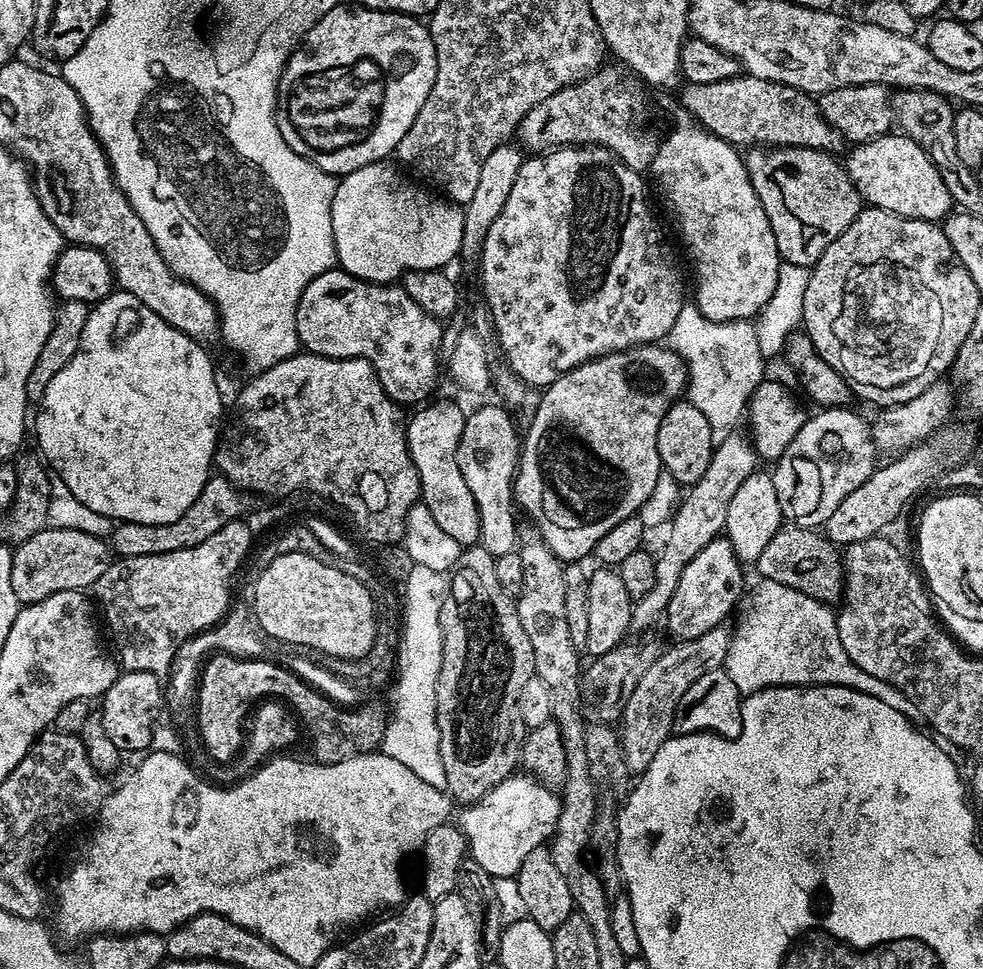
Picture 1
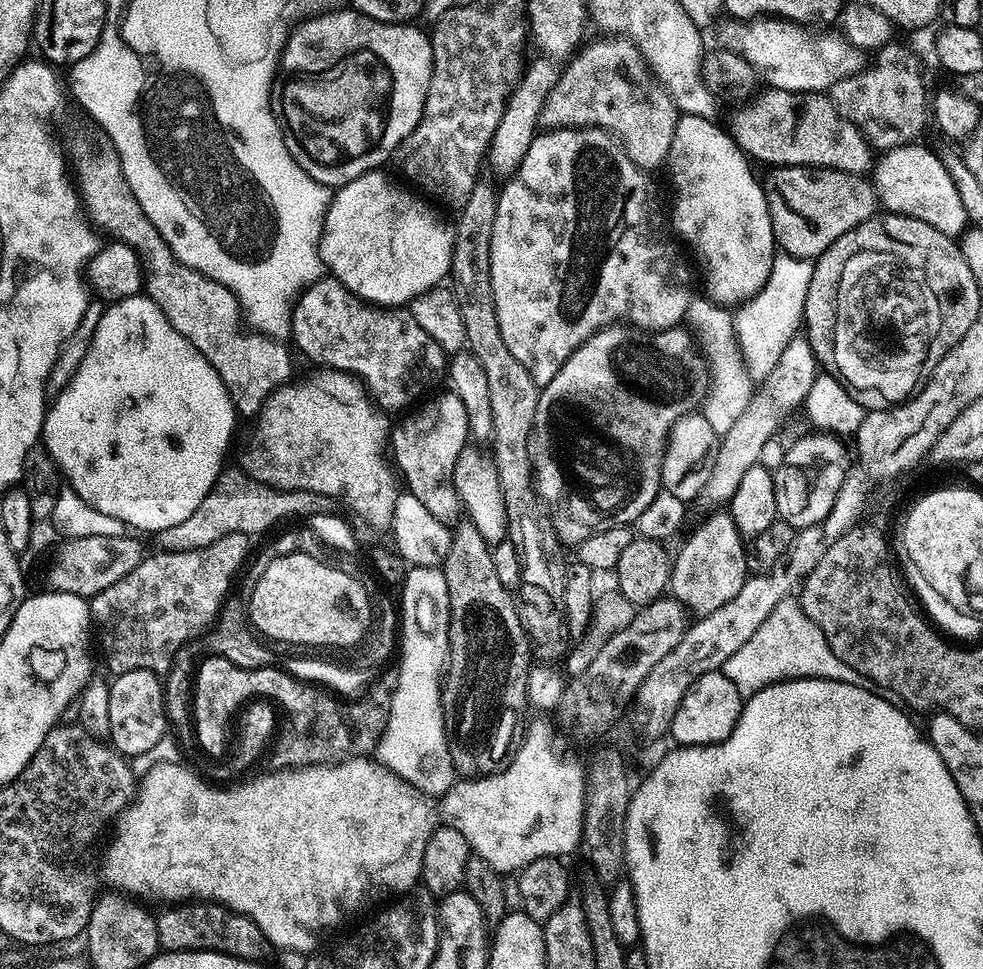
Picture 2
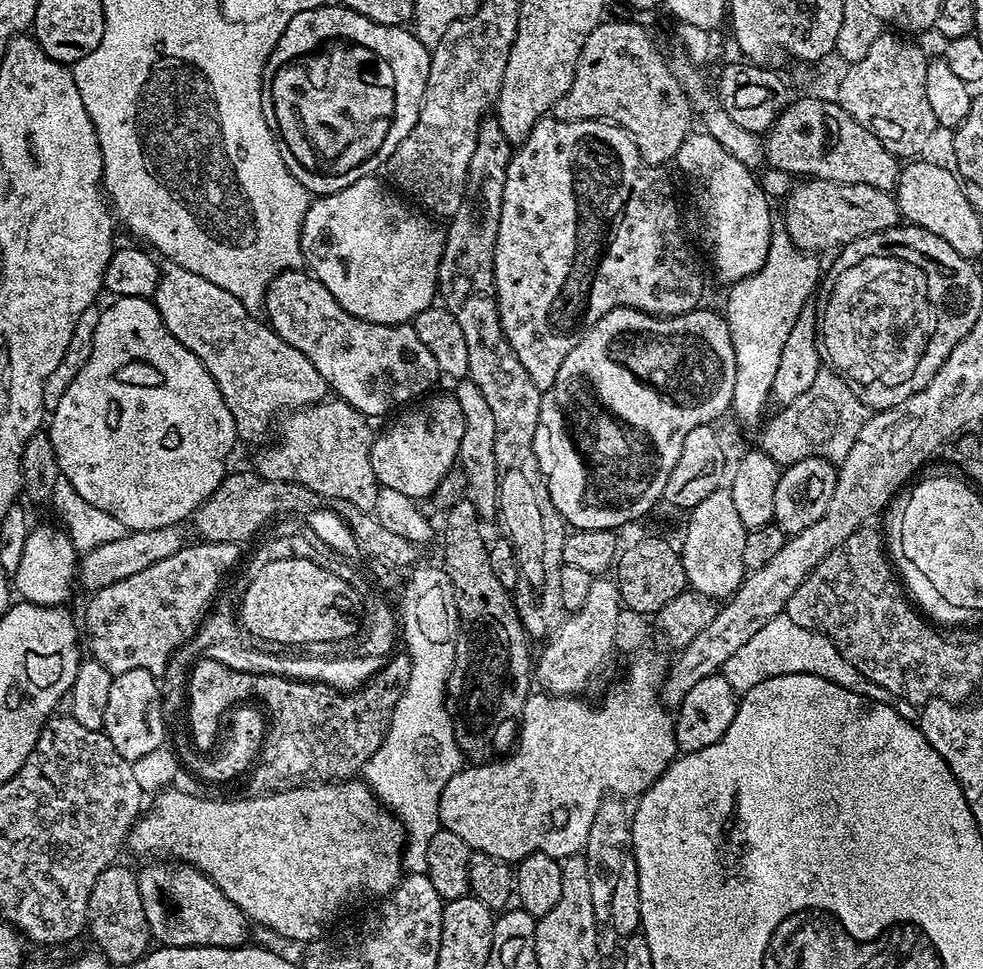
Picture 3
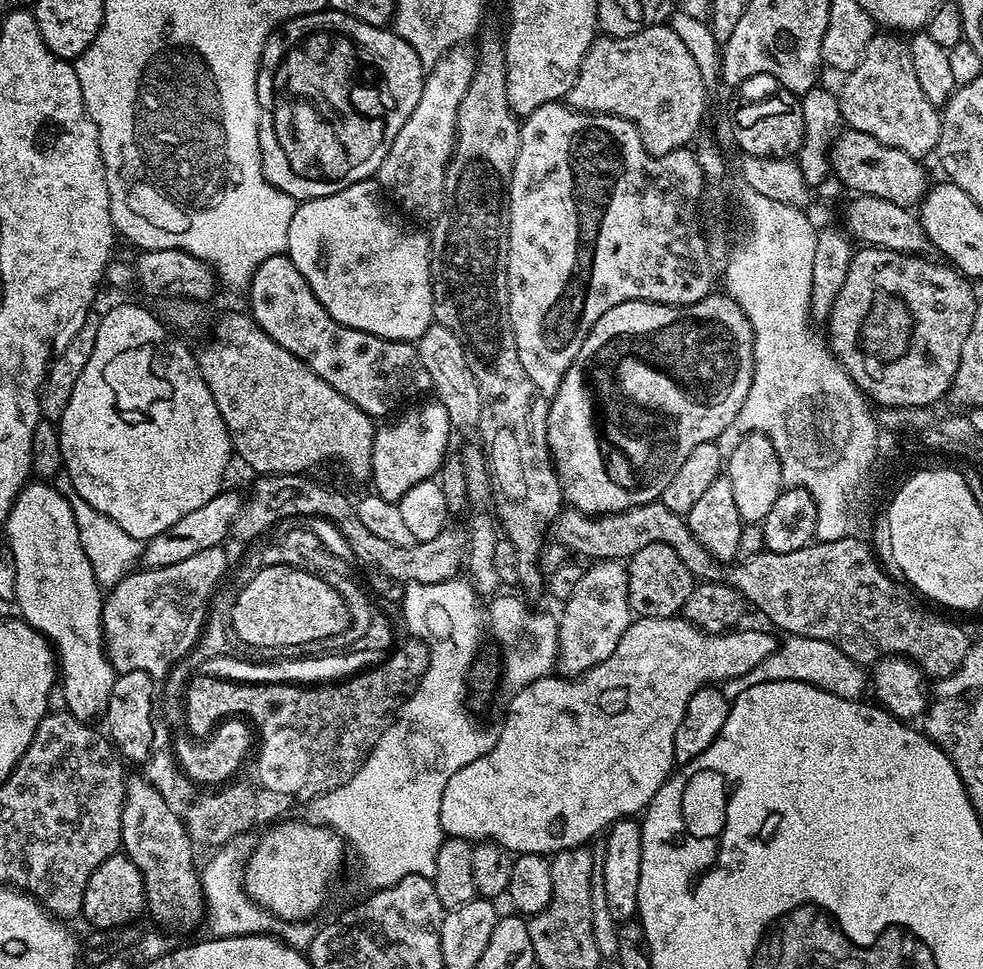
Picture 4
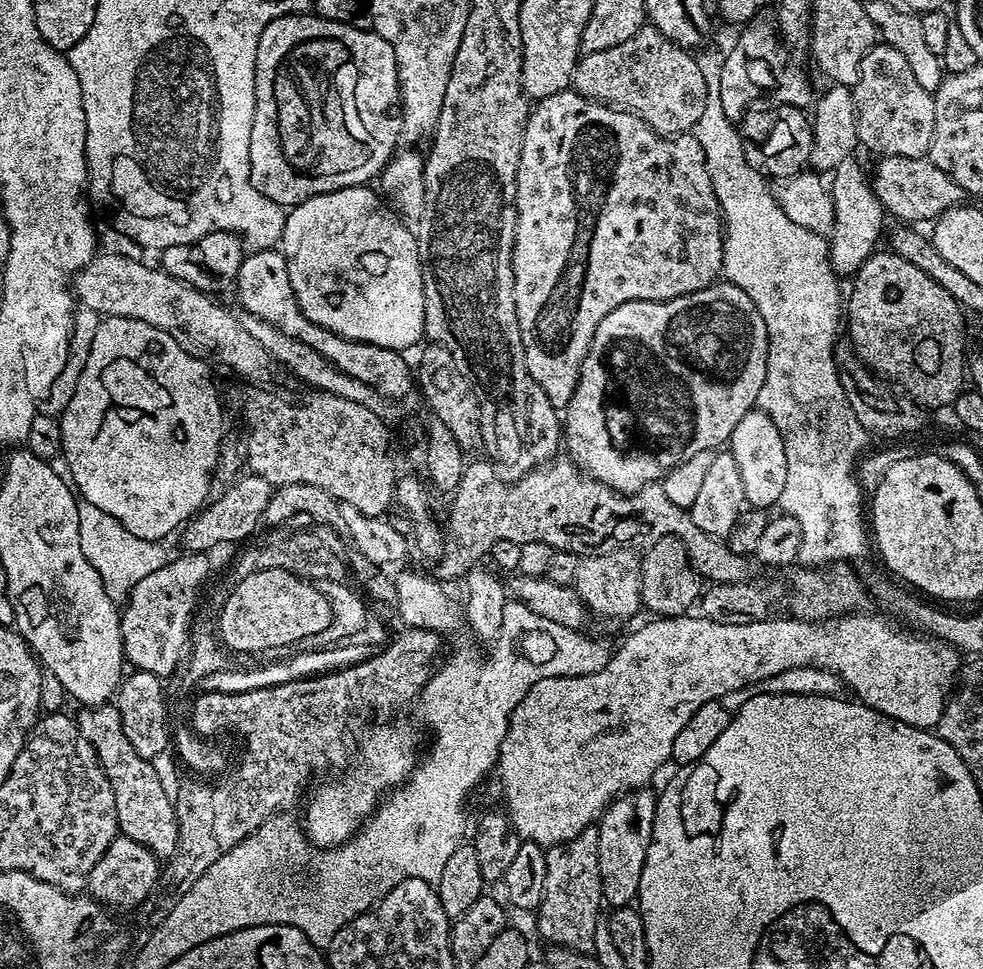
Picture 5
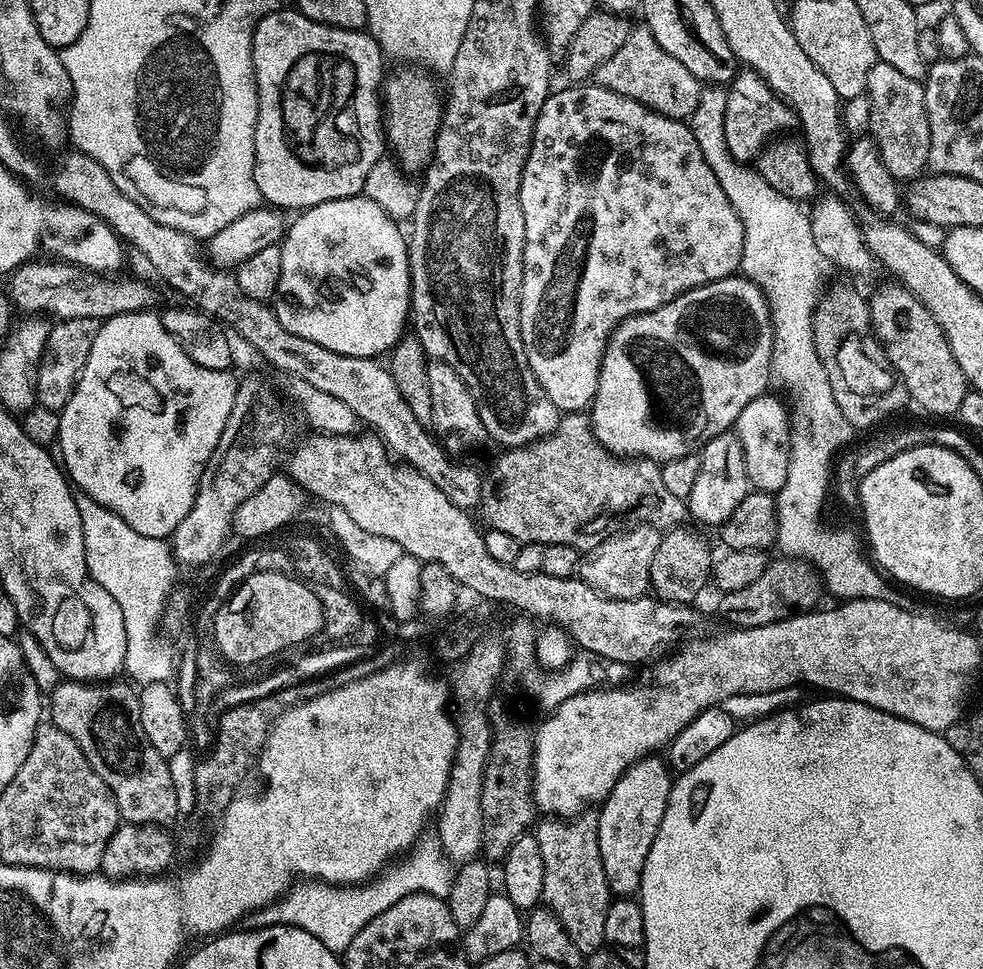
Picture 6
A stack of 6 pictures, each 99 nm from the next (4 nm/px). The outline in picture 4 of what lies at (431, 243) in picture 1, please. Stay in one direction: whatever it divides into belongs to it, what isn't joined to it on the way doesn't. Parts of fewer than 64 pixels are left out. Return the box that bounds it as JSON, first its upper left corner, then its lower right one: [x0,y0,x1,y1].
[286,179,434,342]

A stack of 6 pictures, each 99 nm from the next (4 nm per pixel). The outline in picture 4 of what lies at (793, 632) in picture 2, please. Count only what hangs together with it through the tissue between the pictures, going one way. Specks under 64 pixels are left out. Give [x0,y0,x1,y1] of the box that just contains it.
[722,635,865,702]

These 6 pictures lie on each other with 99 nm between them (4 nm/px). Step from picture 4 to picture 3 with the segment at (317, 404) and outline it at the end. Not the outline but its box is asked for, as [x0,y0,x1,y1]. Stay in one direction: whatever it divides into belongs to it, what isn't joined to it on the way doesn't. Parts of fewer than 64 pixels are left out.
[154,259,329,443]

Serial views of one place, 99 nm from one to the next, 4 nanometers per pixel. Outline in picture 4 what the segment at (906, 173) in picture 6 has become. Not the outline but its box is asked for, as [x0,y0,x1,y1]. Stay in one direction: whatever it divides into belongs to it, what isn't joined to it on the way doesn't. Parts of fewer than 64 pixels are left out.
[838,30,940,158]

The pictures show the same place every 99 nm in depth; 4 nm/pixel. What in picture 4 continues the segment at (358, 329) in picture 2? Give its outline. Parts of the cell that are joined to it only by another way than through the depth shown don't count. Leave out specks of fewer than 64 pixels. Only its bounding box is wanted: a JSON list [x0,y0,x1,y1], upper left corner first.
[246,254,431,418]

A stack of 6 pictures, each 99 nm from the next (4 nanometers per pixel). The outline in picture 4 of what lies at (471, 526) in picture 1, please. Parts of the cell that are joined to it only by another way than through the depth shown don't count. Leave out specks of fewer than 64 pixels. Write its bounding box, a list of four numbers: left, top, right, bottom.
[370,402,454,502]

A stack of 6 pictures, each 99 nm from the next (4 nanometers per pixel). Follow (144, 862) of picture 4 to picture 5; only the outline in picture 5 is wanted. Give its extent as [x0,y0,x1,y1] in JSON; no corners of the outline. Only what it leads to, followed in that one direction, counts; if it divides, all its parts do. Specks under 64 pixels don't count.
[75,703,178,858]

